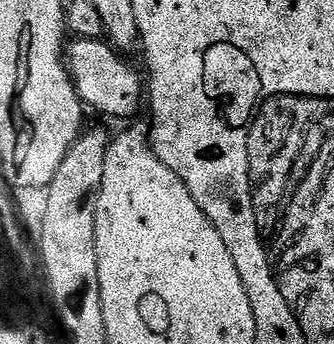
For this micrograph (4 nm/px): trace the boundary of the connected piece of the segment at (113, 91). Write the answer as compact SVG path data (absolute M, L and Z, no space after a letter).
M103 39L72 40L65 49L67 72L75 83L75 90L84 106L96 109L99 113L112 113L115 117L131 117L139 109L139 100L144 100L145 85L139 82L135 69L126 61L120 50Z

